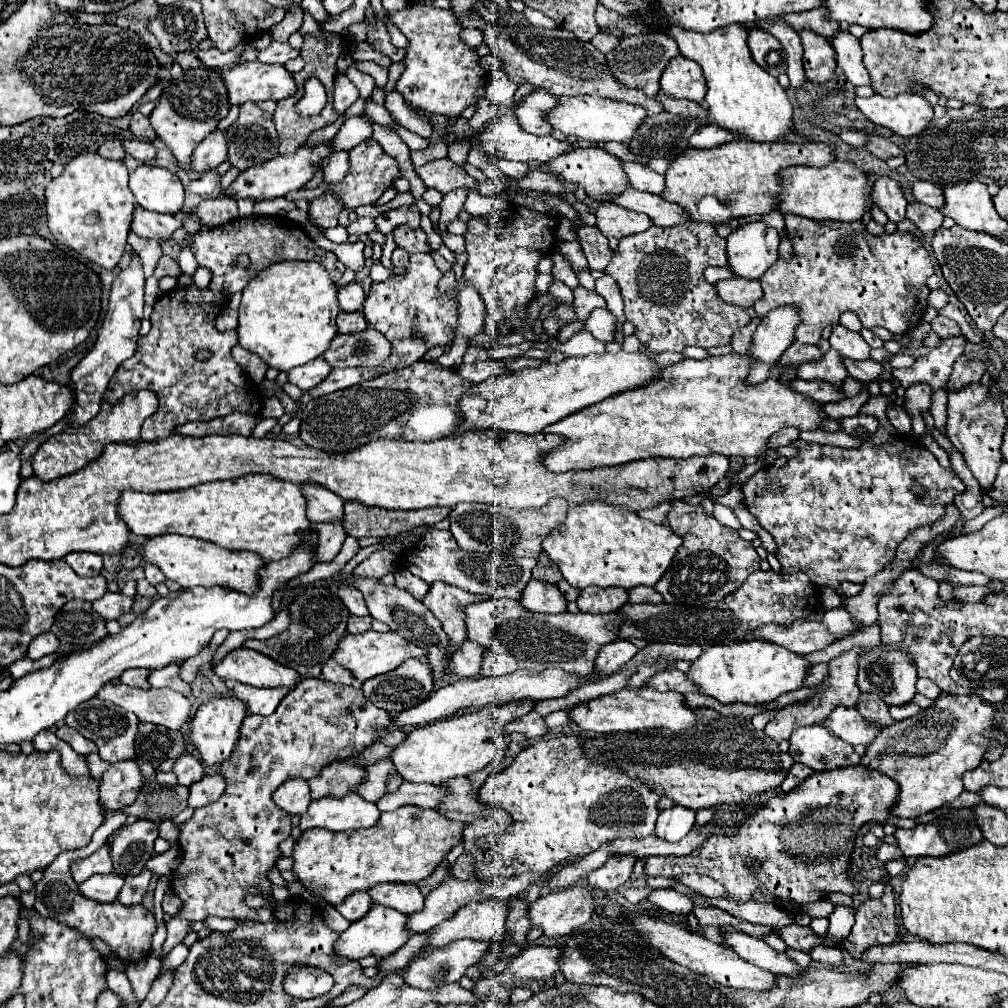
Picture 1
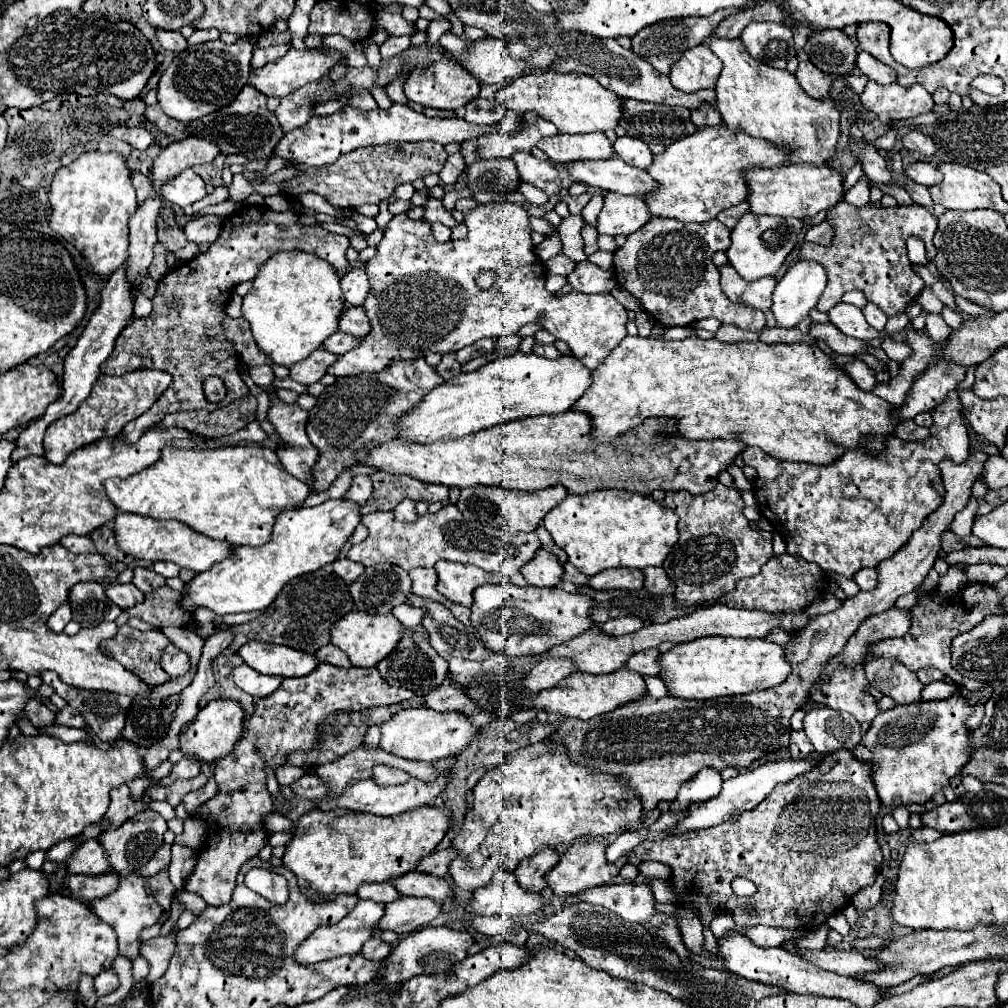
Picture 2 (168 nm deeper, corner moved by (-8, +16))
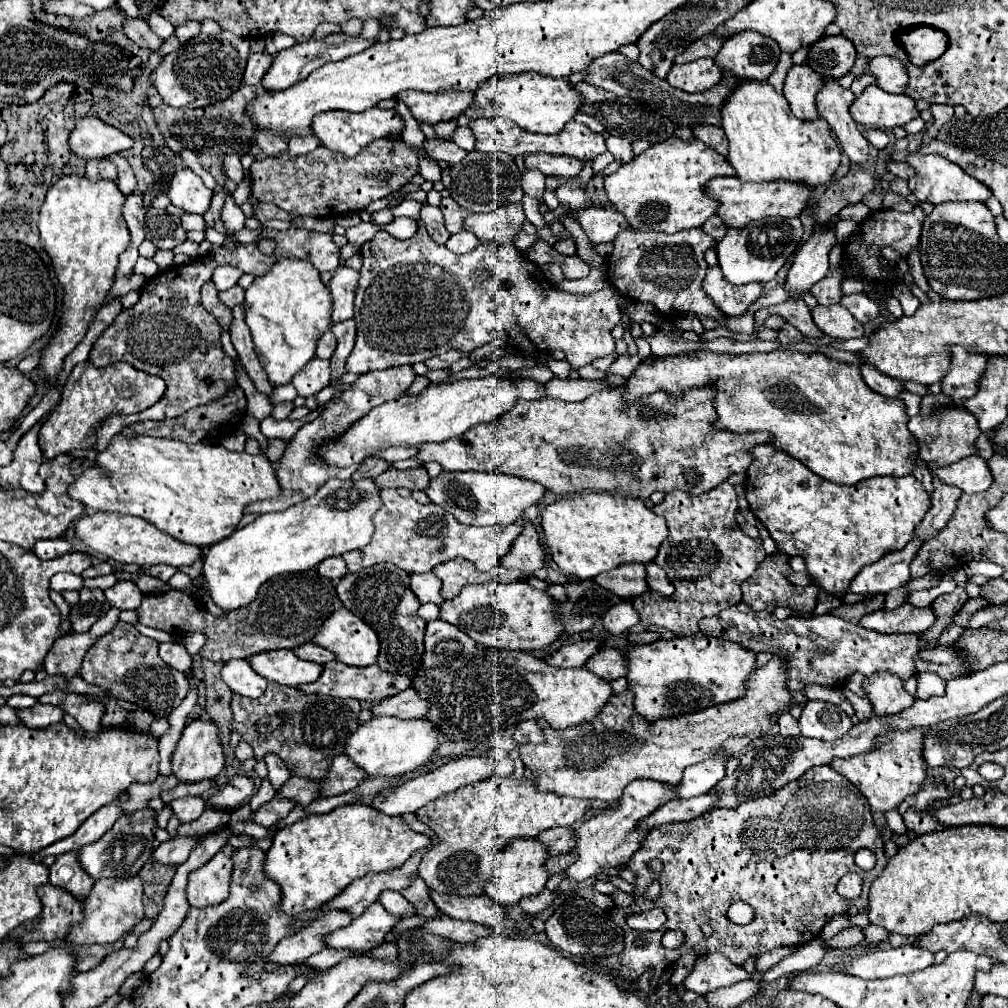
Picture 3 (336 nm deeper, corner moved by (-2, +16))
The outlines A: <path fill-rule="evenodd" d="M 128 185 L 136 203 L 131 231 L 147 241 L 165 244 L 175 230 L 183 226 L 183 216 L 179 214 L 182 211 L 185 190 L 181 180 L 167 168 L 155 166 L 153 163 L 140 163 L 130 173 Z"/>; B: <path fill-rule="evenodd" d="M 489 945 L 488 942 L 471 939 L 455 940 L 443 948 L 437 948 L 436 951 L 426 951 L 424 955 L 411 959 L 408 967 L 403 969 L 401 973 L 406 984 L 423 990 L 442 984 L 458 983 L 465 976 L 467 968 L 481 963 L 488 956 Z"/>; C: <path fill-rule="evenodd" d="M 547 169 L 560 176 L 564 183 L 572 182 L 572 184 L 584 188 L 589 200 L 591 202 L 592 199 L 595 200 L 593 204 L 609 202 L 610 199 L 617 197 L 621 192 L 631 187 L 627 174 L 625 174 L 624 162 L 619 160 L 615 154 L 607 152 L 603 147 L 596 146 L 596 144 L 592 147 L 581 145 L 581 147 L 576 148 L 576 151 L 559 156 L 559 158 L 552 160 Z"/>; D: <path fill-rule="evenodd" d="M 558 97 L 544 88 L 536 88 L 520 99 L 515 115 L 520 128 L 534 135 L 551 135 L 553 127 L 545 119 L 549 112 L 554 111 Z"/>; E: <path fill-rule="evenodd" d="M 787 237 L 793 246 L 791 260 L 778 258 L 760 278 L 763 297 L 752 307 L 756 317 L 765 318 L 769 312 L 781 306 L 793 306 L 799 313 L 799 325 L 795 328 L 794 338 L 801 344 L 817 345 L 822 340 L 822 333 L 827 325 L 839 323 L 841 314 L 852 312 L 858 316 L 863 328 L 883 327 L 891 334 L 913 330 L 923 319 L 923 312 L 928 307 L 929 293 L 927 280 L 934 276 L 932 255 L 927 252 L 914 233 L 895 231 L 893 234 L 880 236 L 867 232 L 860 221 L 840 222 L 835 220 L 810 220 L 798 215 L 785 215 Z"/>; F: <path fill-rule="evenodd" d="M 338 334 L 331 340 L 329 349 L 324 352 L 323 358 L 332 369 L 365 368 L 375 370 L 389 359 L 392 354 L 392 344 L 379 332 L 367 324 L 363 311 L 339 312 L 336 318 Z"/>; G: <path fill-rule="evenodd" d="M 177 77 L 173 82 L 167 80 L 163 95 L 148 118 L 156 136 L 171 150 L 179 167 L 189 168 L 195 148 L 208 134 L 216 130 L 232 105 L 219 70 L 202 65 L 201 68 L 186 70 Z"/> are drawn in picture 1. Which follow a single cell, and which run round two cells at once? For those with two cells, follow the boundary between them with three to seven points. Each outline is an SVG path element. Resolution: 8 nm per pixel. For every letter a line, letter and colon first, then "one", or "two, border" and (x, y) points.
A: two, border (136, 204), (138, 203), (151, 211), (178, 215)
B: one
C: one
D: one
E: one
F: two, border (368, 326), (360, 331), (338, 333)
G: one

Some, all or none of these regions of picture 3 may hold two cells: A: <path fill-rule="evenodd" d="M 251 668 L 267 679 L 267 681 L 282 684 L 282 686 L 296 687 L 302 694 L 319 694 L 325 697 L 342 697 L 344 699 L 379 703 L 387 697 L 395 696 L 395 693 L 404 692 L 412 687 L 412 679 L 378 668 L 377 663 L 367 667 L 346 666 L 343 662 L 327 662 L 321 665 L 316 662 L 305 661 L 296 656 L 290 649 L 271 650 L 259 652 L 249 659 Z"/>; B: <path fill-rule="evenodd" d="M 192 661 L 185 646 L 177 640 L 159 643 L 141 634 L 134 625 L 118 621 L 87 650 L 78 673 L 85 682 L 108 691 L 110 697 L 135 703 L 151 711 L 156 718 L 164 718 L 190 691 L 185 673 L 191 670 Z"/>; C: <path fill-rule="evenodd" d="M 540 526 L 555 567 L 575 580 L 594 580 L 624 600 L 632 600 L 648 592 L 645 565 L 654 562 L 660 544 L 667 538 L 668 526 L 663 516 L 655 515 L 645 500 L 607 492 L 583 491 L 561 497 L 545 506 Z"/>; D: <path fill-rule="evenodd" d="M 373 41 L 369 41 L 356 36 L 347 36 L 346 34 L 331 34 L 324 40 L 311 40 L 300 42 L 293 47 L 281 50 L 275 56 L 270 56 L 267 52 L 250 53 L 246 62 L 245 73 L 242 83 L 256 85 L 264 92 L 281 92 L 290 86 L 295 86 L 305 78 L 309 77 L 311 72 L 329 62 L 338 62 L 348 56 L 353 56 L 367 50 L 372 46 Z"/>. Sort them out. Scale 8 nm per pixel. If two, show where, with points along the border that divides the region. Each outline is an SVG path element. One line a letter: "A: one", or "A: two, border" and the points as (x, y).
A: two, border (323, 665), (316, 679), (295, 686)
B: two, border (160, 643), (157, 647), (158, 655), (172, 668), (184, 673)
C: two, border (644, 565), (636, 562), (625, 563), (608, 571), (603, 571), (593, 579)
D: two, border (274, 56), (272, 62), (262, 75), (258, 86)

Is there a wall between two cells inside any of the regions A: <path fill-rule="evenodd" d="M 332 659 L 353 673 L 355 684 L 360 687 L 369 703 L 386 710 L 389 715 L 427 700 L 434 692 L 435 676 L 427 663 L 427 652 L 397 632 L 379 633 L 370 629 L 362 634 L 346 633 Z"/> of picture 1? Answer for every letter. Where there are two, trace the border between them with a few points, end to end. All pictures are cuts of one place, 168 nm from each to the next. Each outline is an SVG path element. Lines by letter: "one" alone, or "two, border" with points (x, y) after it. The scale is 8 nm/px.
A: two, border (426, 660), (418, 658), (407, 659), (389, 672), (367, 678), (359, 686)

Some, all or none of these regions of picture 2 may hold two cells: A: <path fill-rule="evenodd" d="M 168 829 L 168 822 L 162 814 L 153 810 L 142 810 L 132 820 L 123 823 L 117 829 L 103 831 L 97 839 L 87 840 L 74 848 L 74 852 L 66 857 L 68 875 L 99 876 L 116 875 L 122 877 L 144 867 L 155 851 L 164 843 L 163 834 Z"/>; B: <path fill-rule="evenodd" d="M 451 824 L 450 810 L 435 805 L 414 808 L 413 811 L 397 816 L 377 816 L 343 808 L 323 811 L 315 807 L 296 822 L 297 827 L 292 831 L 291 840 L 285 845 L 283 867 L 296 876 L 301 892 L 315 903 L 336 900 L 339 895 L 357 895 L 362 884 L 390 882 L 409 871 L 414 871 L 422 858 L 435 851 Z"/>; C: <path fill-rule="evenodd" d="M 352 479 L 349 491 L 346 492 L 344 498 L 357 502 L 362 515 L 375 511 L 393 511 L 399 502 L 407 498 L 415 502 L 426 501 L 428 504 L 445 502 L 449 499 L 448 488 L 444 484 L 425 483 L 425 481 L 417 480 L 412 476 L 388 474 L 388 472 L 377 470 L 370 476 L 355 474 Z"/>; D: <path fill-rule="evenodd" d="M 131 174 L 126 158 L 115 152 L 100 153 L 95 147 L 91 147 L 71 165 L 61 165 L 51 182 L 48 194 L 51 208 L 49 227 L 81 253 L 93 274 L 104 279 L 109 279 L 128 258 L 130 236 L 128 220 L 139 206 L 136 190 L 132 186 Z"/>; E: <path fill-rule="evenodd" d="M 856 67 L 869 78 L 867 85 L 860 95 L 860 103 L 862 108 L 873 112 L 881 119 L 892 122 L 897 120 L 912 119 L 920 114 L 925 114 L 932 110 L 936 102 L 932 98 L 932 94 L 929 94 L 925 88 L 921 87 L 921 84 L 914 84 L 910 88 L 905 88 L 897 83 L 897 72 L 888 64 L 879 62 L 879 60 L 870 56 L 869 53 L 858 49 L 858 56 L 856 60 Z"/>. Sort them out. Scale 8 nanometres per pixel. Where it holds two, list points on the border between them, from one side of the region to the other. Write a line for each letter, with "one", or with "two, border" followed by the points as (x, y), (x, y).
A: two, border (97, 839), (105, 853), (108, 870)
B: one
C: two, border (370, 476), (371, 493), (360, 505)
D: one
E: two, border (869, 80), (871, 79), (881, 84), (896, 83)

